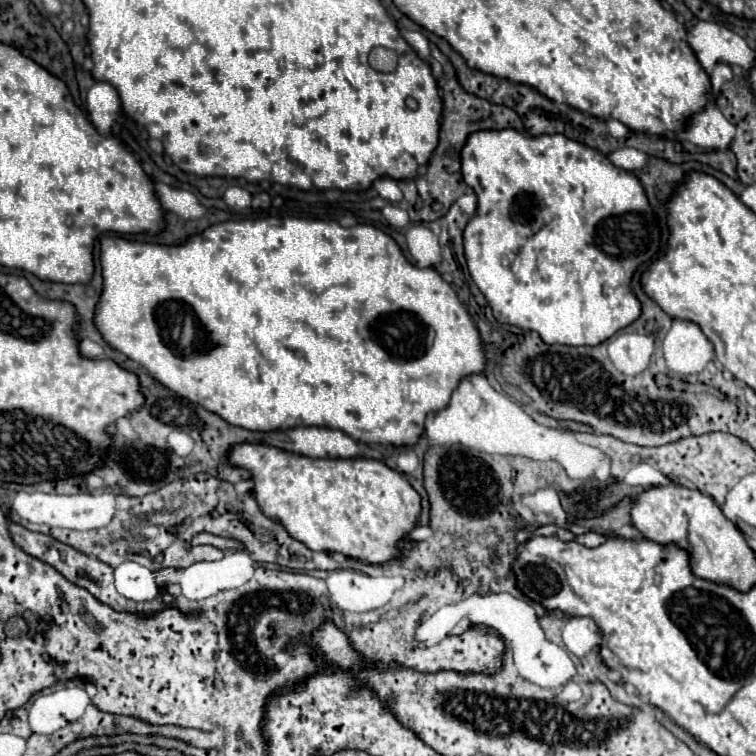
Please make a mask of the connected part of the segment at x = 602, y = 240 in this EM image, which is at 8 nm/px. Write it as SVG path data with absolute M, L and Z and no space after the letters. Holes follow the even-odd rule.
M486 129L486 131L470 133L460 151L460 161L462 161L462 177L474 189L476 199L478 199L476 213L470 217L470 221L464 229L464 257L466 257L466 265L468 265L472 281L484 293L498 323L516 325L520 329L536 331L542 337L542 341L548 345L554 345L554 343L598 345L640 317L640 301L630 291L630 279L632 279L634 271L638 269L638 265L646 263L660 251L662 241L660 241L660 227L654 221L654 213L648 205L644 189L632 173L628 173L626 169L616 169L616 165L612 165L608 161L608 157L604 157L600 151L596 151L588 145L582 145L578 141L572 141L560 133L532 137L532 135L520 133L516 129L500 129L500 131ZM528 211L536 211L538 215L542 215L542 227L530 237L524 233L524 231L528 231Z

